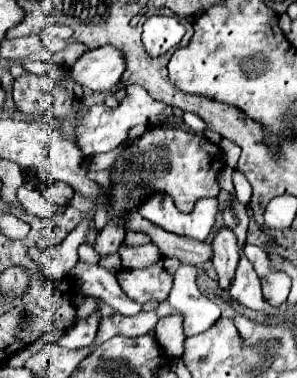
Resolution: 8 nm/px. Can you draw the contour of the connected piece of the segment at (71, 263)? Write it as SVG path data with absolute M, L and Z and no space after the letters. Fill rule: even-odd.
M82 212L82 222L64 238L64 242L60 246L52 246L48 250L38 250L38 248L28 250L28 254L40 264L40 270L48 280L64 278L76 266L78 246L84 244L90 222L92 222L92 218L88 216L88 212Z

